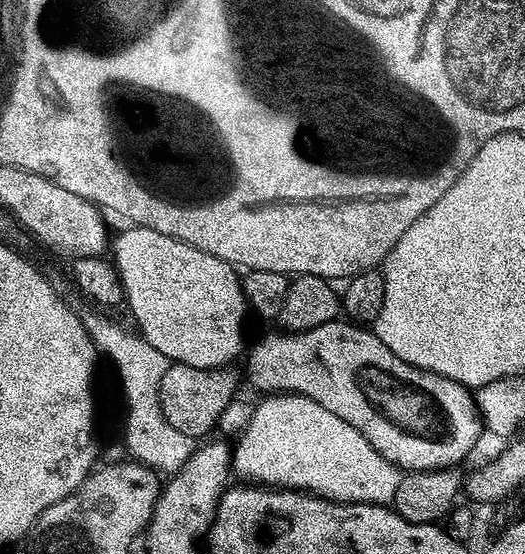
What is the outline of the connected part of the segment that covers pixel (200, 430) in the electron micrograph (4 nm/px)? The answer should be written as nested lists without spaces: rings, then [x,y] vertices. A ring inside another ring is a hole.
[[[171,363],[160,380],[159,401],[162,413],[173,429],[196,440],[217,428],[224,409],[235,400],[238,375],[231,366],[212,370],[197,369],[183,363]]]

